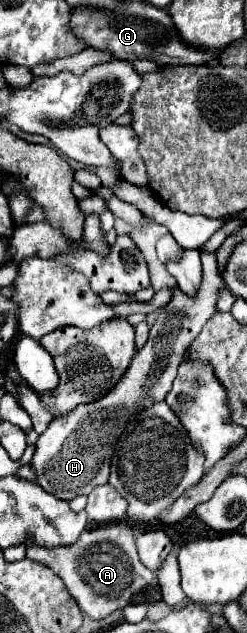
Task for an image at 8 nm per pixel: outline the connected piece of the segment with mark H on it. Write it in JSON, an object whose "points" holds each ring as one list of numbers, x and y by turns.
{"points":[[202,253,200,259,204,271,202,287,196,299,190,299,180,289,176,289,172,301,160,311,156,323,152,325,146,345,136,351,128,371,108,391,108,395,88,405,78,405,70,413,56,417,38,437,32,465,38,473,40,487,48,489,48,493,52,493,54,497,70,501,78,495,88,495,98,485,108,483,112,453,128,421,136,419,140,411,146,411,154,403,166,399,168,389,176,379,178,365,186,357,188,345,200,335,204,323,216,313,216,295,224,287,224,281,216,271,216,257,212,253]]}

